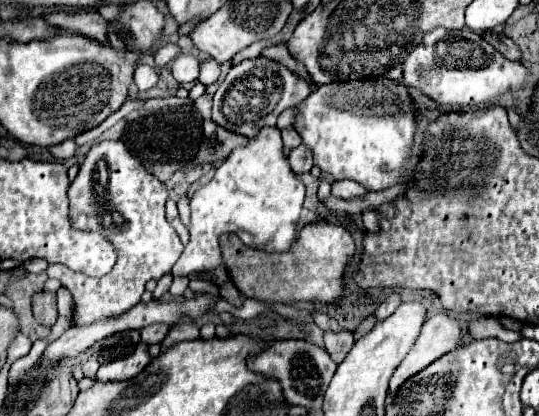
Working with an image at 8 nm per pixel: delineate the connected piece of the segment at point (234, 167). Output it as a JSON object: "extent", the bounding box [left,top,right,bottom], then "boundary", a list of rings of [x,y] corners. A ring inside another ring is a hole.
{"extent":[172,128,304,276],"boundary":[[[260,128],[254,138],[248,138],[246,146],[238,146],[224,164],[216,170],[216,176],[202,188],[198,188],[190,200],[190,242],[172,268],[174,276],[188,276],[190,272],[204,272],[224,264],[218,236],[234,232],[242,242],[252,248],[286,252],[296,240],[296,222],[300,218],[304,202],[304,184],[292,172],[278,128]]]}

